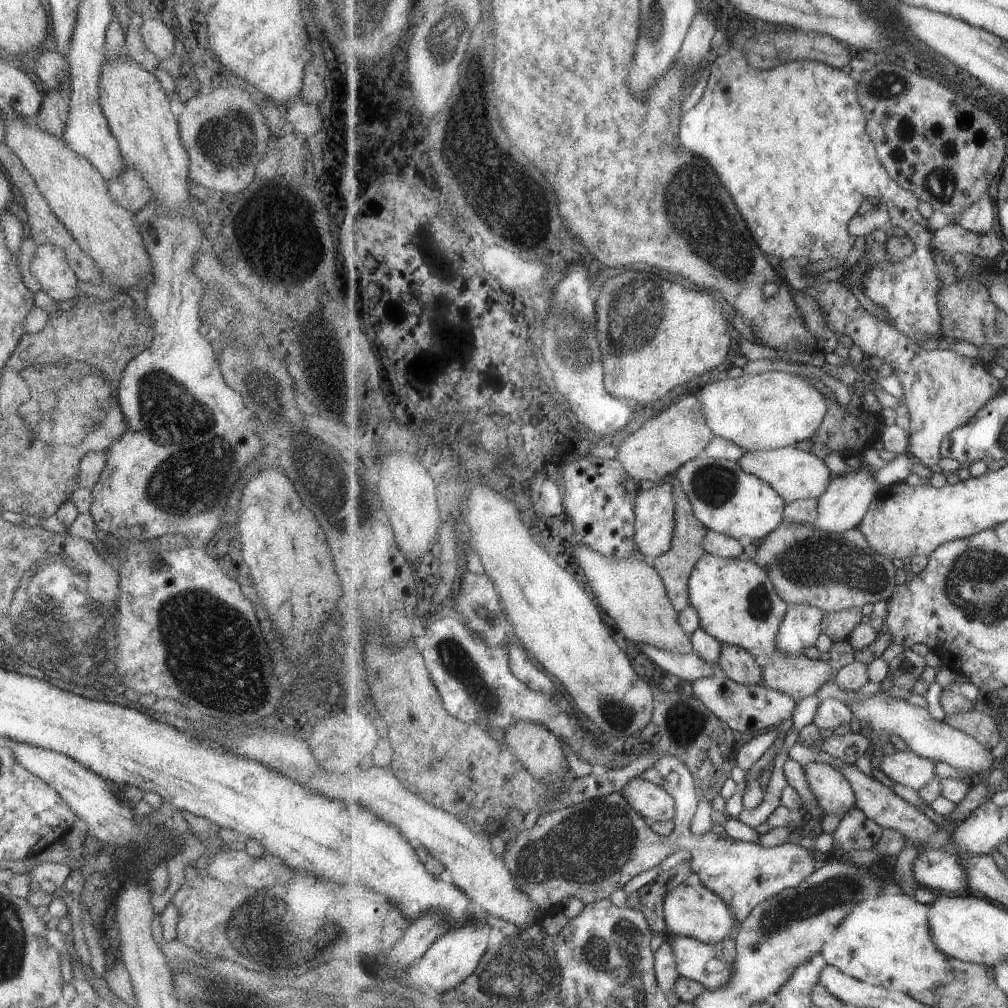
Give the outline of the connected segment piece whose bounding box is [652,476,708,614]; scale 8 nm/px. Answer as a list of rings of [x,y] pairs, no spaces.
[[[674,476],[669,482],[674,487],[676,503],[676,512],[674,515],[676,526],[674,529],[673,547],[666,554],[653,560],[652,564],[659,572],[659,575],[662,576],[663,583],[666,584],[668,598],[680,614],[683,610],[692,606],[690,602],[690,577],[694,572],[695,564],[706,554],[702,541],[708,529],[696,518],[694,507],[690,502],[687,492],[682,488],[681,480]]]

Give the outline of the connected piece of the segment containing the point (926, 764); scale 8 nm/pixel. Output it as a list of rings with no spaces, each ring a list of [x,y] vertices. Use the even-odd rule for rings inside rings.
[[[910,750],[895,751],[882,759],[881,770],[895,783],[917,791],[937,778],[934,763]]]

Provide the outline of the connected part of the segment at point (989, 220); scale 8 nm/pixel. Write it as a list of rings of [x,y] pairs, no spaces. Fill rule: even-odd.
[[[983,194],[978,202],[963,208],[961,214],[955,216],[955,222],[970,232],[987,235],[995,226],[995,204],[989,194]]]

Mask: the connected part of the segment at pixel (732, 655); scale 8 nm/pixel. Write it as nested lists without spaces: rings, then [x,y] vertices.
[[[724,645],[720,666],[724,669],[726,676],[738,684],[746,686],[763,685],[764,668],[757,664],[757,658],[753,654],[750,654],[749,651],[741,646]]]

